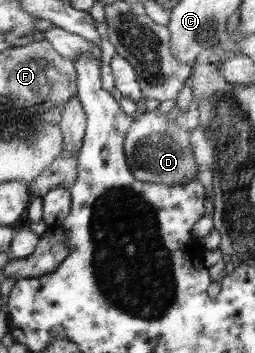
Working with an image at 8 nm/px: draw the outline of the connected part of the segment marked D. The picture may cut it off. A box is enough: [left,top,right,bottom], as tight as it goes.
[124,110,202,186]

